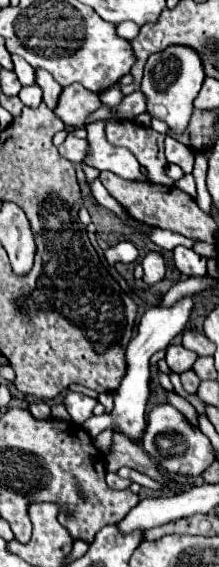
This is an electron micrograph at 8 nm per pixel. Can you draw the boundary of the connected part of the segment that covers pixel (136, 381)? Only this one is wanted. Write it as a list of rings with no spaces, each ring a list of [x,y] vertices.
[[[191,297],[181,299],[179,303],[175,303],[169,309],[161,309],[161,307],[151,307],[149,311],[145,311],[145,315],[139,321],[139,333],[135,339],[131,339],[127,353],[125,353],[125,361],[127,361],[127,371],[125,377],[121,379],[119,385],[119,393],[113,395],[115,399],[115,407],[111,413],[102,415],[93,415],[90,419],[82,424],[82,427],[89,433],[91,437],[97,436],[106,428],[119,427],[131,441],[141,441],[145,429],[147,429],[147,419],[145,419],[145,409],[147,409],[147,401],[150,396],[150,357],[153,353],[165,349],[169,345],[169,341],[183,331],[189,315],[191,315],[191,307],[193,301]]]

